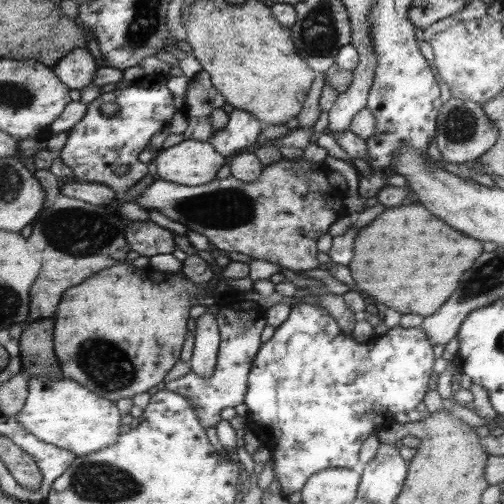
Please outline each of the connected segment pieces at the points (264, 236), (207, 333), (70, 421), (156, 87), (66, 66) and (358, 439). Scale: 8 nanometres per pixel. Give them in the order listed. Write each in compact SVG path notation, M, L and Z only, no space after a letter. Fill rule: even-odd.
M287 159L270 164L263 168L255 182L243 182L231 175L224 180L212 180L212 183L201 186L180 185L174 181L155 180L136 201L148 212L157 210L168 219L181 222L190 231L203 234L218 251L237 252L245 254L250 259L260 259L273 262L286 269L304 271L316 268L316 240L326 234L338 216L345 214L345 191L334 190L326 178L324 162L308 159Z
M210 307L194 321L193 329L195 329L195 340L193 355L189 360L190 368L199 376L210 378L210 374L214 374L214 368L216 368L216 356L218 356L218 348L221 343L217 318L210 312Z
M29 376L26 381L29 394L24 410L17 419L24 424L28 432L34 433L40 440L59 445L79 457L111 447L112 443L116 443L116 439L120 438L120 412L112 400L100 397L80 385L79 381L66 377Z
M168 73L146 74L145 78L126 88L102 92L87 105L86 115L68 132L68 141L59 151L62 162L72 169L77 180L107 185L122 194L147 175L148 166L138 160L138 154L146 150L152 134L162 130L176 112L172 94L166 86L168 78ZM108 102L115 102L120 107L115 116L99 111L99 107ZM122 164L128 164L130 170L124 176L116 176L113 171Z
M78 47L64 55L54 69L59 79L67 84L68 88L81 90L94 81L98 64L87 47Z
M307 303L294 304L286 322L275 327L274 335L264 342L264 348L259 348L259 352L255 356L254 366L248 375L247 395L243 402L248 406L248 413L244 416L247 426L258 434L261 444L269 449L272 454L274 481L280 483L280 494L288 496L293 492L303 490L308 479L324 469L354 468L359 460L362 443L370 434L378 433L378 431L384 429L384 426L392 425L396 412L408 413L410 410L416 410L416 406L422 402L422 398L428 390L428 382L430 382L430 376L432 376L434 361L436 361L436 356L432 352L430 339L420 327L404 328L397 325L388 329L386 334L375 336L370 342L356 342L356 338L352 336L352 333L344 334L340 330L338 322L334 322L334 317L324 307Z

